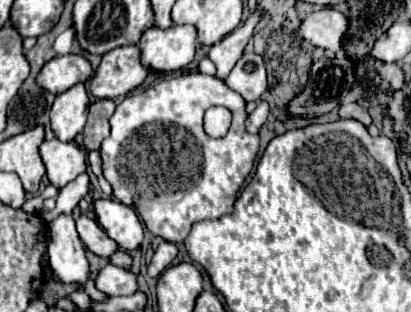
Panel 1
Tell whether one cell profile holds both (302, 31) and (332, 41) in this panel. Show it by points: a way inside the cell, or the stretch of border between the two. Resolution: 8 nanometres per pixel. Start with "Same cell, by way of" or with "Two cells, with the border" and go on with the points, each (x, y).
Same cell, by way of (318, 27)

